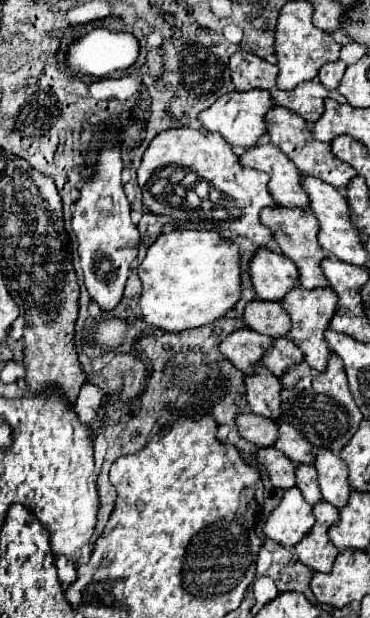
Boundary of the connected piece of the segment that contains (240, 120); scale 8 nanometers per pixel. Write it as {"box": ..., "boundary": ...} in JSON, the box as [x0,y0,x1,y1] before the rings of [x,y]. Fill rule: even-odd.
{"box":[200,89,274,149],"boundary":[[[264,89],[252,91],[232,91],[222,95],[210,109],[200,113],[200,123],[206,131],[218,131],[230,145],[250,149],[258,143],[258,139],[266,133],[266,113],[274,107],[272,97]]]}

